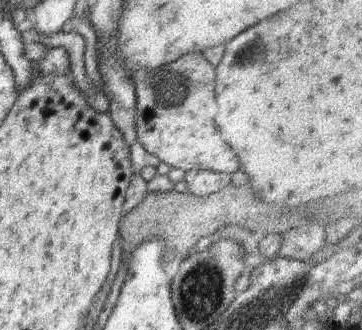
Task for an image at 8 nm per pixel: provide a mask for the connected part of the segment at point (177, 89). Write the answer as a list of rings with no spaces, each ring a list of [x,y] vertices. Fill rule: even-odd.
[[[189,52],[171,64],[147,70],[139,68],[133,74],[136,90],[136,134],[139,142],[149,154],[157,156],[161,163],[184,172],[191,170],[213,170],[213,172],[233,173],[241,168],[241,162],[233,148],[223,142],[215,126],[217,104],[215,104],[216,68],[199,52]]]

